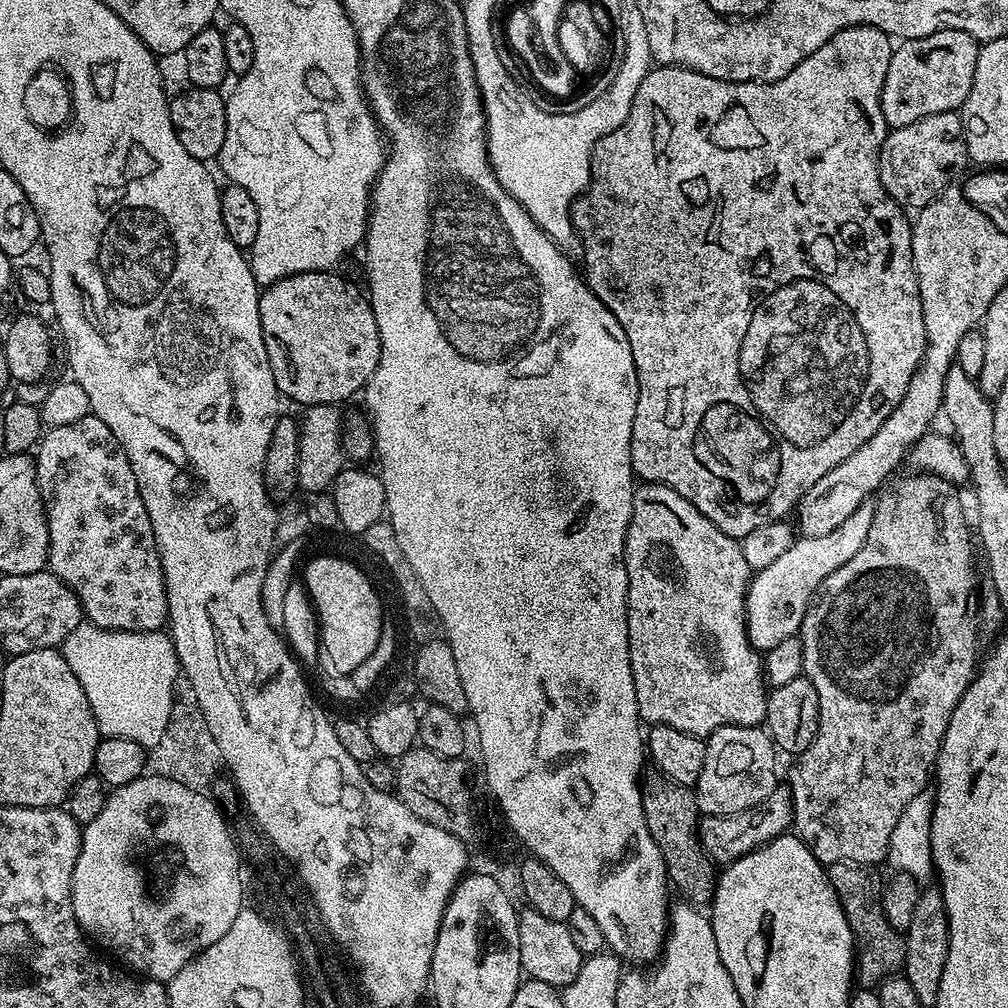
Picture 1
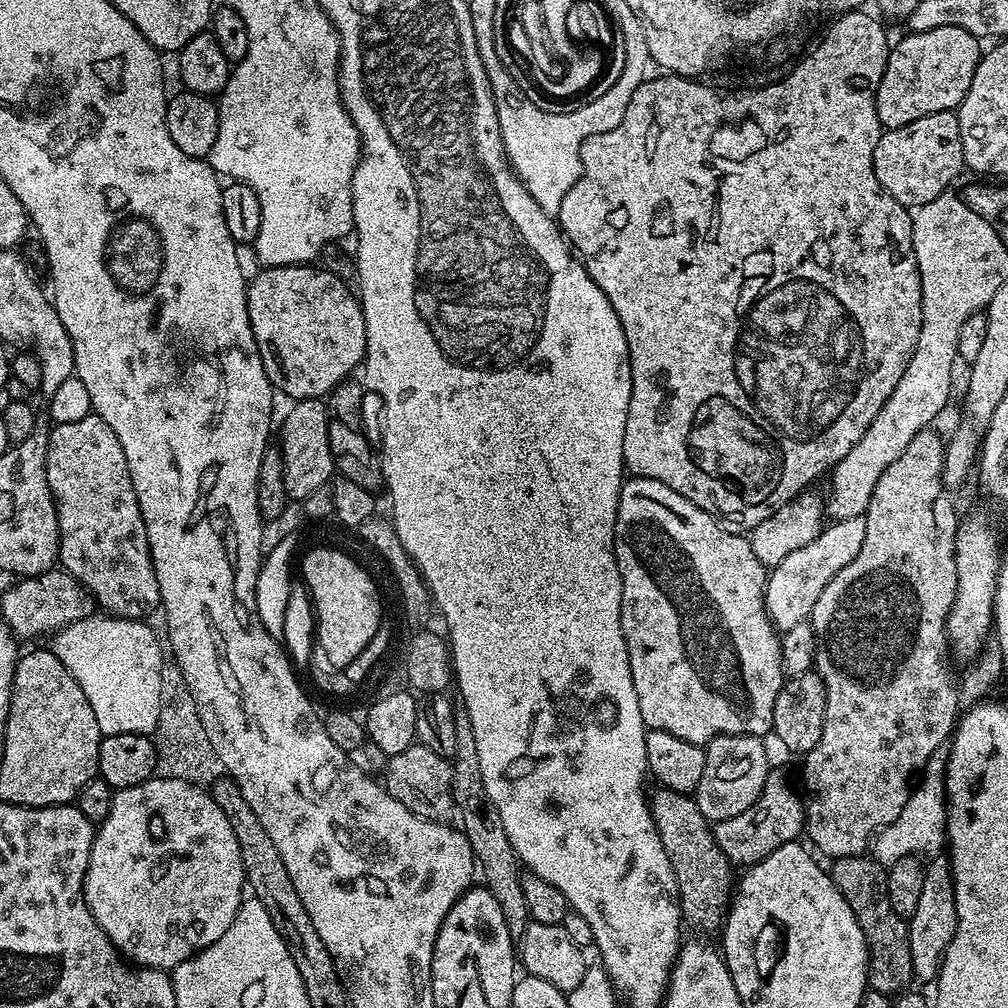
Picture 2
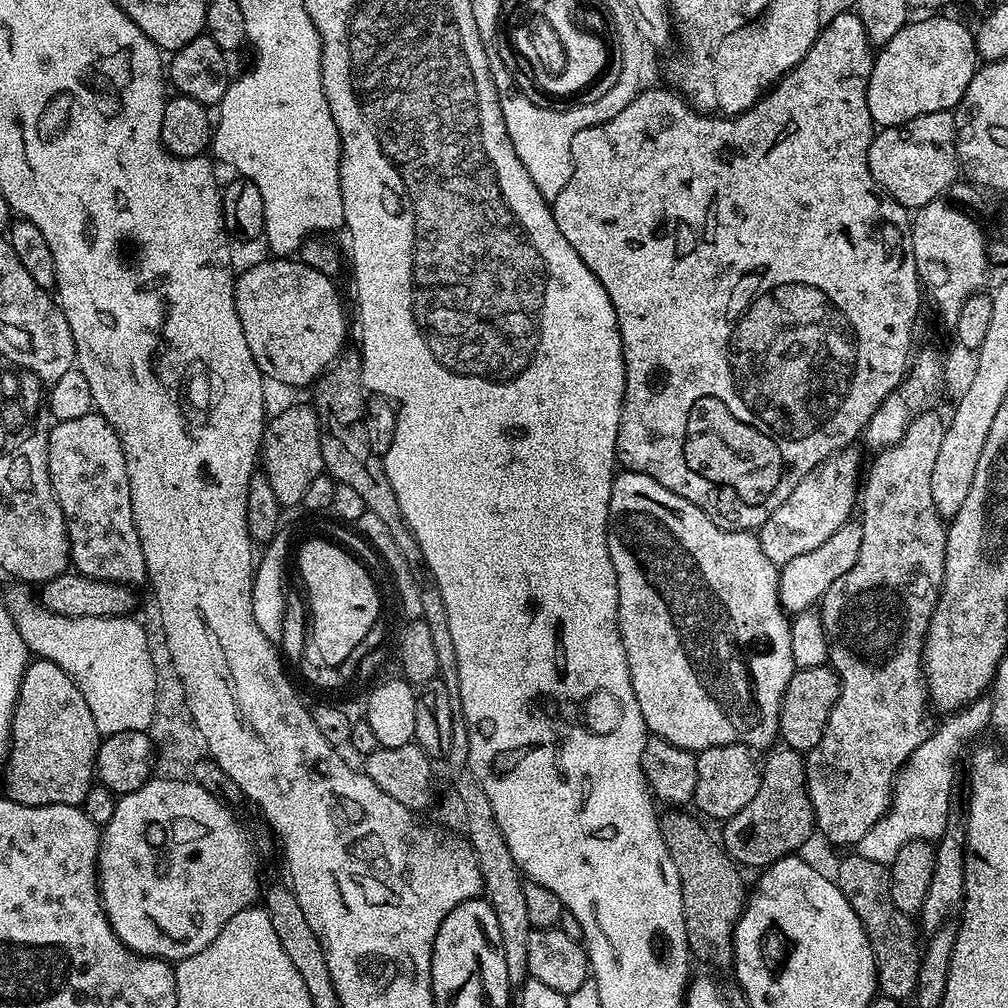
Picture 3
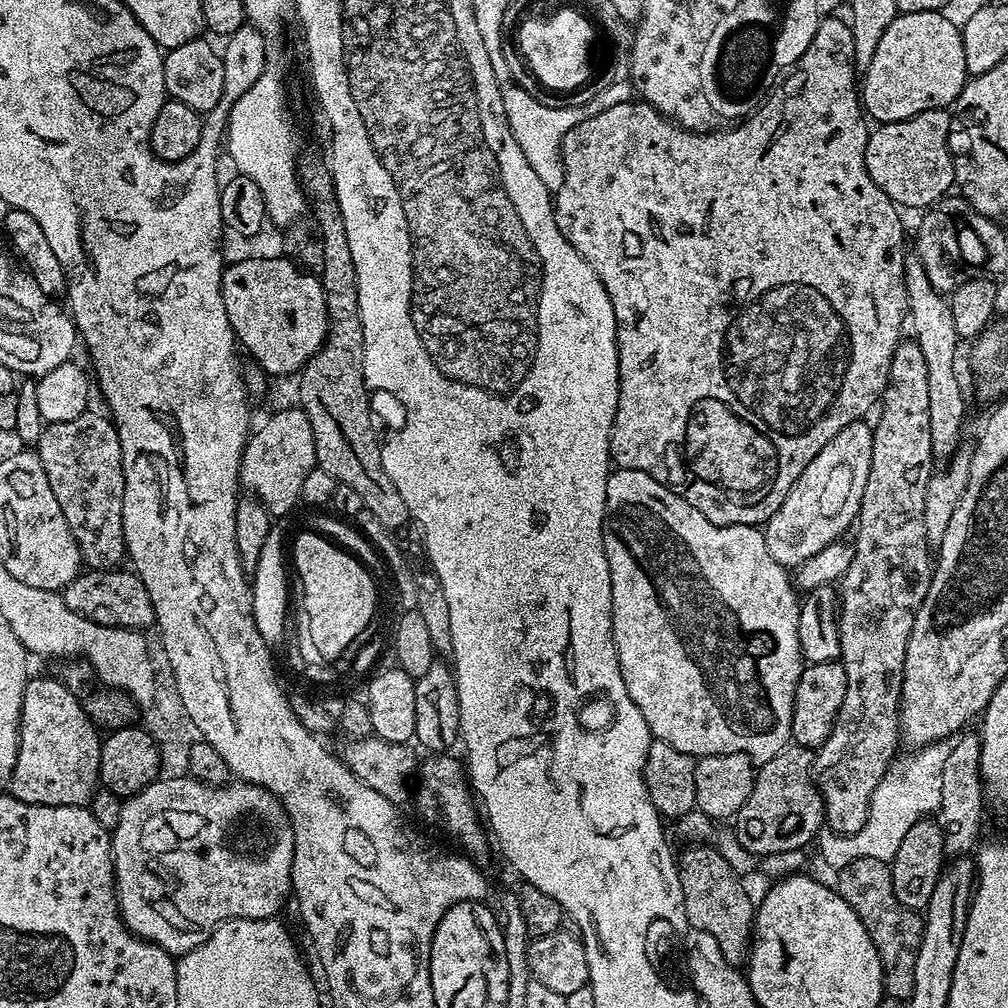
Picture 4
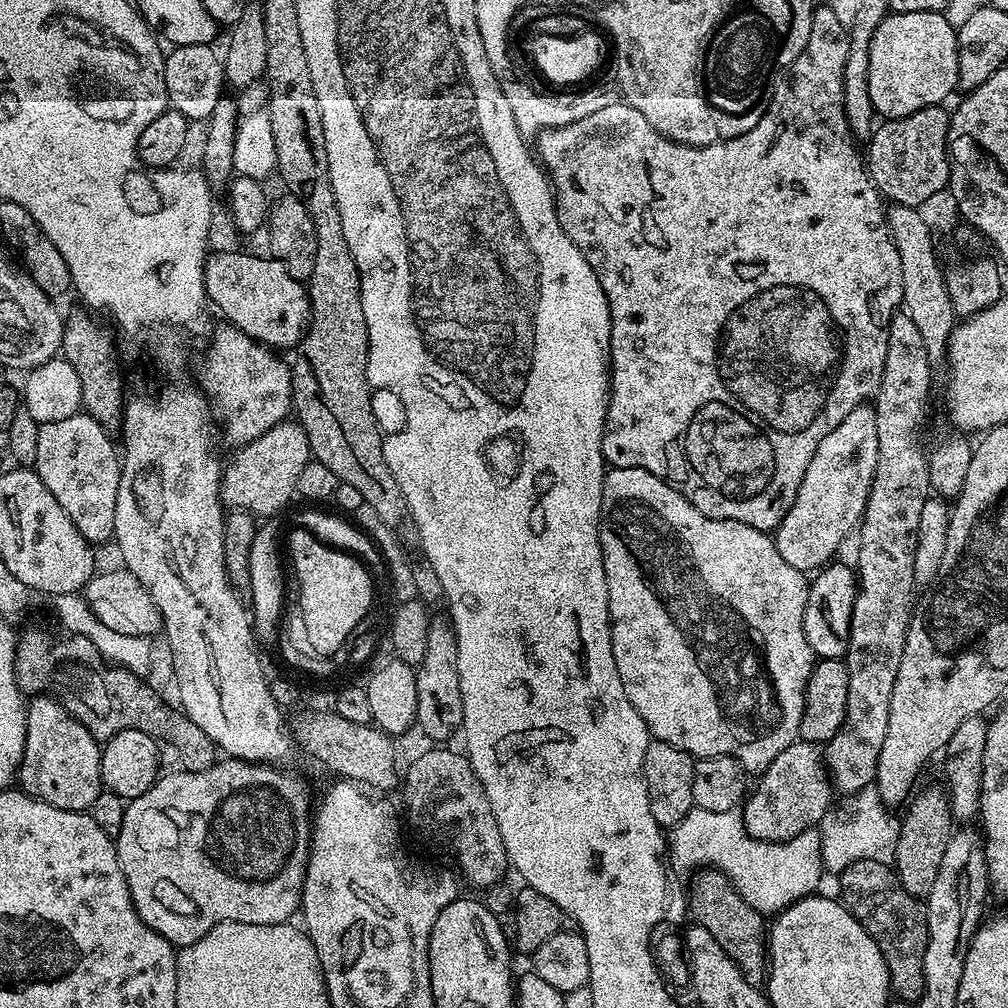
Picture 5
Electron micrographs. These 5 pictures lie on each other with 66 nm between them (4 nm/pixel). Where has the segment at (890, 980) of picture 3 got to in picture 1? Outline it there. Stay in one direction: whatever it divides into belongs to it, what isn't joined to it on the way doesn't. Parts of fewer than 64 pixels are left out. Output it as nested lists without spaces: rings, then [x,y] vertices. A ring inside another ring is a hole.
[[[834,862],[827,865],[828,881],[838,894],[838,902],[850,922],[852,936],[856,940],[854,953],[854,980],[859,987],[879,989],[883,980],[897,975],[903,969],[906,946],[903,935],[890,926],[886,910],[882,910],[882,894],[886,883],[875,867],[854,862]]]

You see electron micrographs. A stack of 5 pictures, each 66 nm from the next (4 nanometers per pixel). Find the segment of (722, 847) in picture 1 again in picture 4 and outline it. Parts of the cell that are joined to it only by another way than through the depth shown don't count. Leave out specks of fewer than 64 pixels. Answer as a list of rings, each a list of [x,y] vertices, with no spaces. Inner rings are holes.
[[[789,746],[774,758],[770,758],[770,762],[759,765],[756,781],[750,790],[750,798],[746,798],[742,810],[734,817],[736,841],[747,850],[749,857],[763,858],[783,852],[798,852],[807,849],[807,844],[811,840],[813,843],[818,833],[825,827],[824,799],[816,789],[816,781],[812,775],[813,759],[813,749]]]

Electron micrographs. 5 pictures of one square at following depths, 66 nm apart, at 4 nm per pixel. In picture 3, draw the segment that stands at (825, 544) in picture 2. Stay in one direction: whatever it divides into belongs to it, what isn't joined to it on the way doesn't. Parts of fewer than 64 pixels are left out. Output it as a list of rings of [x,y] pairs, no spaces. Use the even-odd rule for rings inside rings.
[[[853,518],[838,526],[822,546],[808,551],[807,554],[800,555],[799,558],[790,558],[780,568],[780,581],[778,582],[778,594],[780,604],[785,612],[795,614],[807,608],[816,608],[820,599],[846,574],[846,570],[854,567],[854,562],[858,562],[858,550],[862,550],[862,526],[859,519]]]

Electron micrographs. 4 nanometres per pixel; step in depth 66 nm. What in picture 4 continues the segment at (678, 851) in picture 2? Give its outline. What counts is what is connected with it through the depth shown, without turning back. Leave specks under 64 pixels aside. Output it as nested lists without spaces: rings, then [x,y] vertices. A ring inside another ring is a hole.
[[[692,842],[684,853],[679,853],[678,867],[682,882],[682,898],[689,929],[705,932],[717,939],[722,956],[731,965],[743,967],[751,952],[754,900],[744,889],[741,873],[722,858],[711,843]]]

